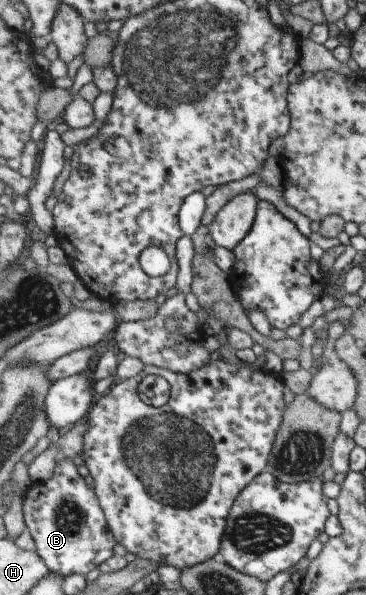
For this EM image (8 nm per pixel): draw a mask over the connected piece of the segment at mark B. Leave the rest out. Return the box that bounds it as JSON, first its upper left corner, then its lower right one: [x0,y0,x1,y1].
[23,457,116,577]

